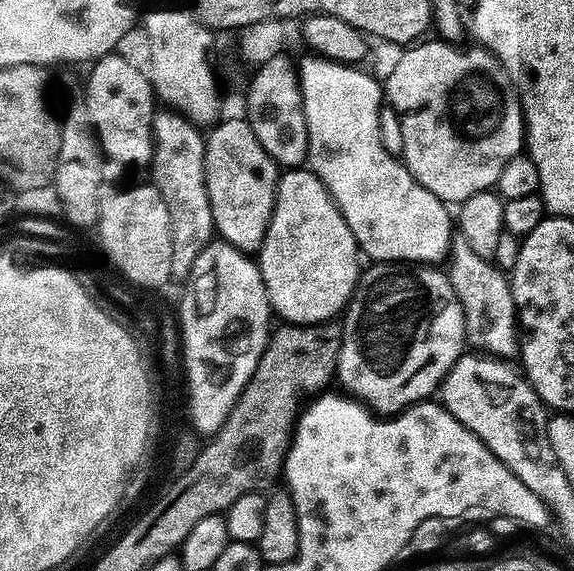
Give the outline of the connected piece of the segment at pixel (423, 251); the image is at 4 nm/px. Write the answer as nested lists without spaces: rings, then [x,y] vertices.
[[[308,55],[296,66],[297,82],[301,85],[301,106],[303,107],[303,115],[307,123],[307,139],[309,140],[309,155],[307,158],[308,168],[325,185],[325,190],[333,196],[333,201],[337,204],[337,209],[343,215],[343,219],[347,219],[347,227],[351,227],[351,235],[355,235],[357,240],[357,248],[362,254],[365,253],[370,257],[370,262],[385,263],[381,261],[405,261],[401,263],[441,263],[446,260],[450,251],[450,242],[455,237],[455,225],[449,222],[449,213],[446,202],[441,201],[431,191],[427,191],[427,187],[423,187],[415,180],[412,173],[405,168],[404,164],[396,156],[385,150],[385,145],[381,142],[381,101],[383,105],[383,85],[379,80],[376,81],[369,73],[364,73],[361,67],[352,65],[340,65],[337,61],[328,61],[326,57],[318,57],[316,55]]]

